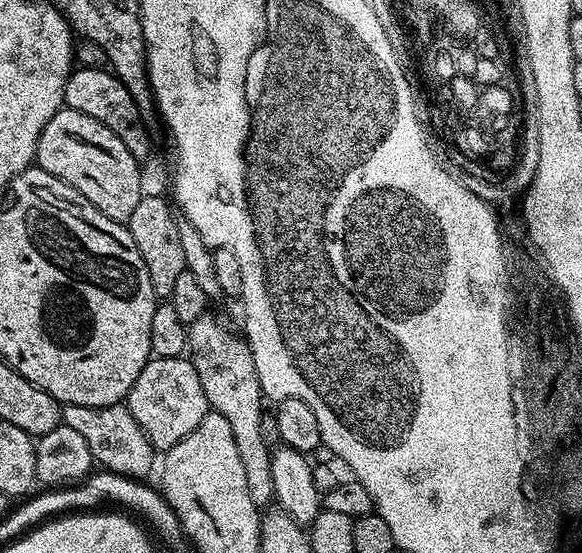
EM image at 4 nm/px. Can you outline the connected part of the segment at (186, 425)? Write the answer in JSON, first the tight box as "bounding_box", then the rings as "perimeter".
{"bounding_box":[127,357,211,451],"perimeter":[[[188,357],[154,358],[135,376],[135,384],[131,384],[127,405],[131,416],[135,416],[135,424],[143,428],[147,440],[154,451],[170,450],[183,436],[195,432],[203,416],[211,409],[207,396],[203,392],[203,384],[199,384],[199,372],[195,372],[192,361]]]}

